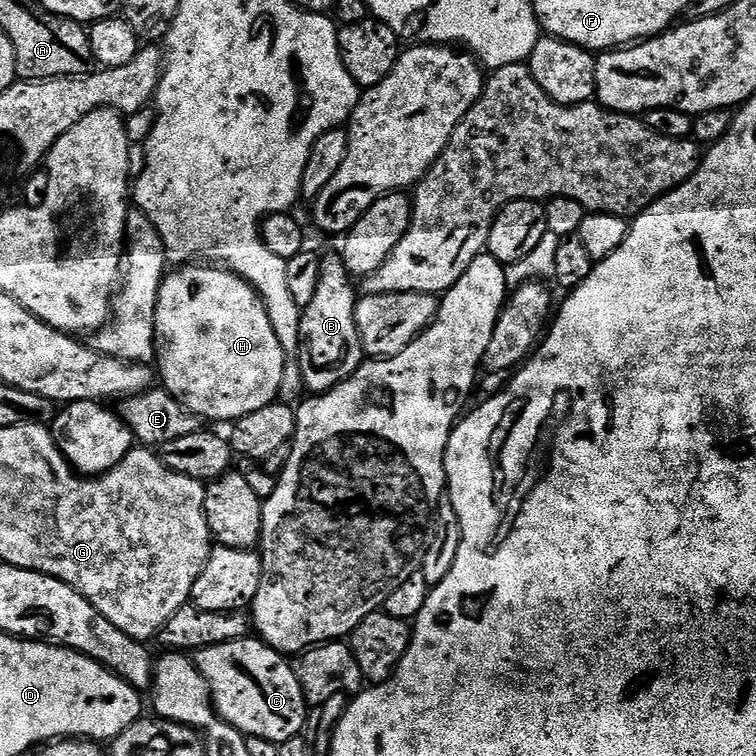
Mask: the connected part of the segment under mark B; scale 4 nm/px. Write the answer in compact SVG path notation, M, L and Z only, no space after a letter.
M339 254L321 259L322 274L314 302L302 309L300 318L300 369L305 389L309 393L328 392L360 369L366 353L356 325L356 302L358 288L353 277L348 275L344 259Z

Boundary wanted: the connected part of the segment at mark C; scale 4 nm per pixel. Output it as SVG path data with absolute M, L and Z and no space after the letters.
M245 638L210 646L195 653L194 659L196 669L202 673L212 692L217 717L225 724L232 724L245 737L257 736L281 745L305 731L310 705L304 698L296 669L263 640Z

